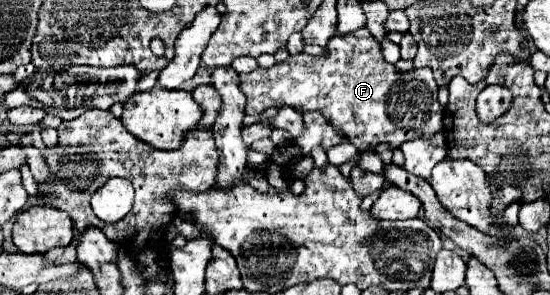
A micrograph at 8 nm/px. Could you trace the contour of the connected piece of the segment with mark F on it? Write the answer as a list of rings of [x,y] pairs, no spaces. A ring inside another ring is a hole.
[[[365,27],[353,31],[353,35],[335,35],[329,41],[329,55],[311,57],[299,53],[269,69],[257,67],[251,73],[243,73],[239,75],[239,87],[247,97],[247,115],[259,115],[263,109],[283,105],[297,107],[301,113],[321,111],[359,151],[379,143],[389,143],[397,149],[409,139],[429,137],[443,129],[443,109],[437,101],[433,71],[397,71],[395,65],[383,59],[377,39]]]

